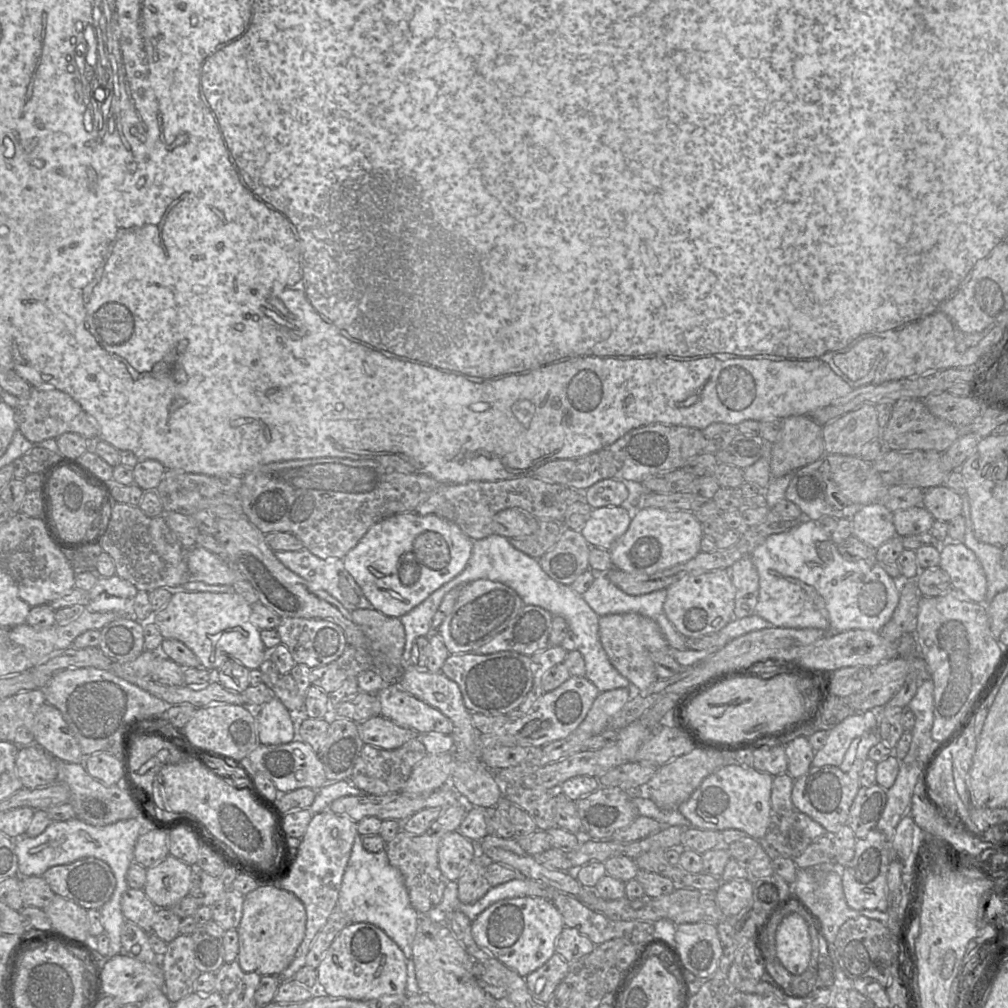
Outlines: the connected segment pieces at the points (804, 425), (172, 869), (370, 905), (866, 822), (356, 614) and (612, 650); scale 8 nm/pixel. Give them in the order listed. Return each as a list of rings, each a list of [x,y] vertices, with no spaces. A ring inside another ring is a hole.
[[[793,415],[782,420],[779,438],[773,443],[772,479],[813,463],[825,453],[822,426],[810,415]]]
[[[169,854],[158,864],[147,868],[146,883],[143,888],[157,908],[170,908],[190,892],[194,866],[191,866]]]
[[[359,833],[357,834],[357,836],[355,837],[355,840],[354,840],[354,844],[353,844],[352,851],[351,851],[351,856],[350,856],[348,865],[347,865],[345,873],[344,873],[344,877],[342,880],[342,886],[340,889],[339,898],[338,898],[338,902],[337,902],[337,906],[336,906],[335,910],[342,911],[349,918],[349,923],[368,922],[368,923],[374,924],[374,925],[378,926],[379,928],[381,928],[390,938],[392,938],[398,944],[398,946],[402,949],[403,953],[405,954],[405,956],[407,958],[407,990],[413,994],[420,993],[420,988],[418,986],[417,978],[416,978],[415,965],[414,965],[414,961],[412,959],[412,957],[413,957],[413,942],[414,942],[414,938],[415,938],[415,935],[417,932],[417,927],[418,927],[418,924],[420,921],[420,914],[412,906],[408,890],[407,890],[404,880],[403,880],[403,876],[402,876],[401,872],[396,867],[391,865],[391,863],[389,862],[389,858],[388,858],[386,851],[382,850],[378,853],[367,851],[363,846],[363,837]]]
[[[880,785],[860,787],[850,807],[847,825],[857,839],[864,838],[876,825],[887,803],[887,791]]]
[[[356,609],[351,611],[355,624],[364,632],[370,642],[370,649],[381,652],[396,666],[405,666],[403,663],[403,652],[405,646],[405,629],[398,617],[389,617],[380,611],[373,609]]]
[[[638,613],[600,616],[599,638],[611,664],[638,691],[647,689],[657,680],[651,653],[671,650],[659,625],[653,619]]]

